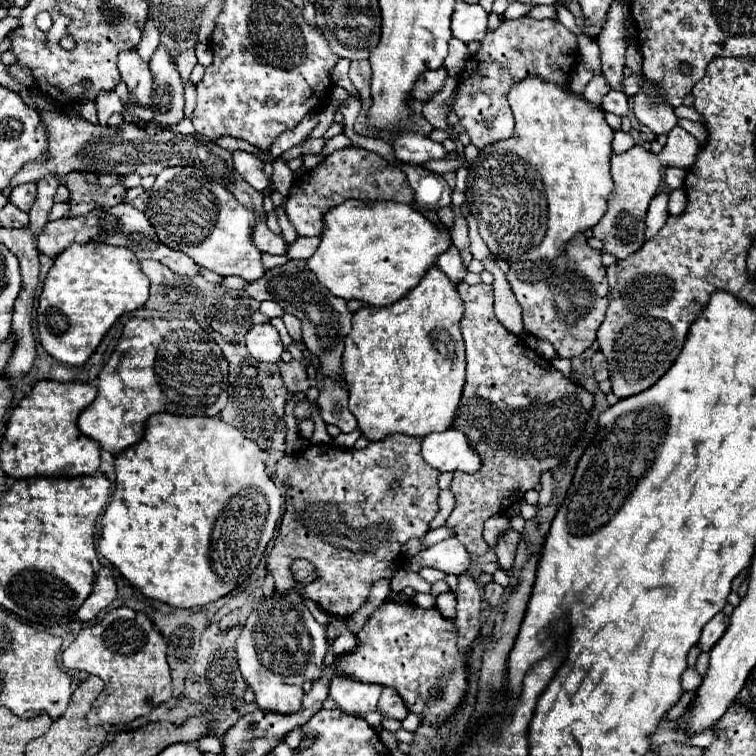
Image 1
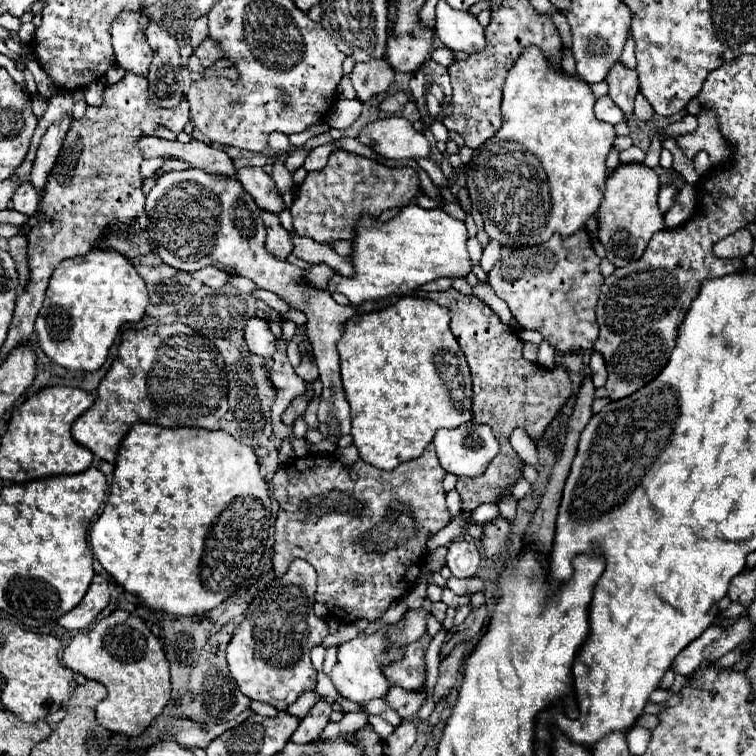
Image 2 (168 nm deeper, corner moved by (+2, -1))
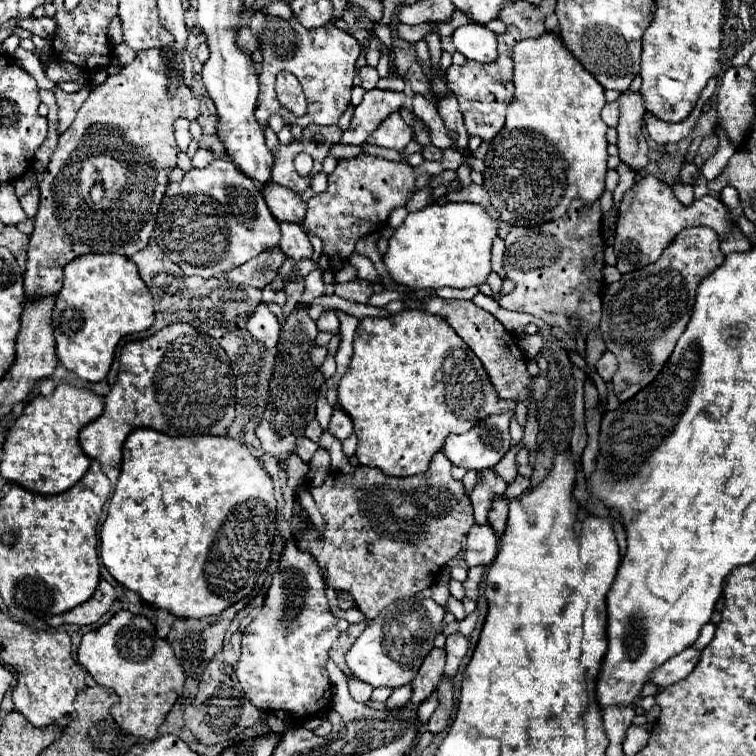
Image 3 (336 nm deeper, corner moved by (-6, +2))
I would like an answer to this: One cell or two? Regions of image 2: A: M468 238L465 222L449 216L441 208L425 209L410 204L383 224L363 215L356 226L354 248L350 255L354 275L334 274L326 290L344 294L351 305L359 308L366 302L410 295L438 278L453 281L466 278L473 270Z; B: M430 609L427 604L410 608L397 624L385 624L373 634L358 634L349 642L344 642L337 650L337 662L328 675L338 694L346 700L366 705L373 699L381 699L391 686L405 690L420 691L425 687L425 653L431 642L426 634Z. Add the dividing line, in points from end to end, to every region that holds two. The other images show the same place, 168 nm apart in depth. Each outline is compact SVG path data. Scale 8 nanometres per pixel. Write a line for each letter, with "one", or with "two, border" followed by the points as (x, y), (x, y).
A: one
B: two, border (425, 632), (405, 649), (400, 659), (383, 668), (384, 675), (392, 685)

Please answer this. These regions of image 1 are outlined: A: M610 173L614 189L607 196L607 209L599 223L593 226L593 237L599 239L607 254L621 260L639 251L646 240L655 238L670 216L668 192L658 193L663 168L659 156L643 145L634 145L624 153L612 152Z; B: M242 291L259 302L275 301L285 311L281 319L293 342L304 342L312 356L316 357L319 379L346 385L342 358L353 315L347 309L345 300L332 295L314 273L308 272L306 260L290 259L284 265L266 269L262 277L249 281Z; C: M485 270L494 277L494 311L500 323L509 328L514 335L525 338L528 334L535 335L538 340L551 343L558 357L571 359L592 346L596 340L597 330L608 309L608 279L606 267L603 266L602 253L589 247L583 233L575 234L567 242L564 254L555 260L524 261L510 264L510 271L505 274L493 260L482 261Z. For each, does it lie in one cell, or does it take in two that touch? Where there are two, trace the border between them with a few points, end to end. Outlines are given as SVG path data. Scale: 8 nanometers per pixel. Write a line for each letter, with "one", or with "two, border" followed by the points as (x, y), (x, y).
A: two, border (656, 193), (649, 202), (644, 217), (643, 238), (645, 240)
B: two, border (285, 312), (292, 314), (299, 321), (302, 341)
C: two, border (506, 276), (510, 289), (521, 308), (522, 325), (528, 333)

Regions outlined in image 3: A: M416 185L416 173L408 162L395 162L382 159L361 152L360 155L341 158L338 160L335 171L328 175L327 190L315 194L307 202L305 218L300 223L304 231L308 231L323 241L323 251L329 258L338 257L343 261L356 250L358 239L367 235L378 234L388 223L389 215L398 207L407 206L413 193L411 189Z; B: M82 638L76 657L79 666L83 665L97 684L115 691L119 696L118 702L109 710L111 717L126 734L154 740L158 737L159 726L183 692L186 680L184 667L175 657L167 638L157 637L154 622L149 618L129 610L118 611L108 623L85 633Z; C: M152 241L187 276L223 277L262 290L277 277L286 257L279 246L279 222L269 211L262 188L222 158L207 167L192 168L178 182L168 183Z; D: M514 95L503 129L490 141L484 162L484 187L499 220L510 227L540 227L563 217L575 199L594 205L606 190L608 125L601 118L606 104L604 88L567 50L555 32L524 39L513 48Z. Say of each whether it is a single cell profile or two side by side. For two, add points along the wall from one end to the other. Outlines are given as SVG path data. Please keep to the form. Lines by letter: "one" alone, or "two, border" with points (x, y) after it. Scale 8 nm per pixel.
A: one
B: one
C: two, border (278, 246), (261, 252), (254, 258), (235, 266), (222, 276)
D: one

